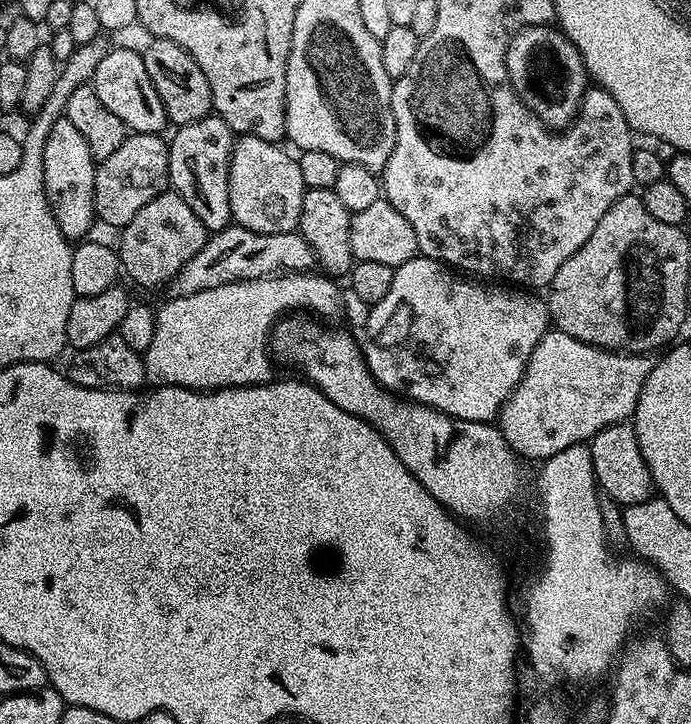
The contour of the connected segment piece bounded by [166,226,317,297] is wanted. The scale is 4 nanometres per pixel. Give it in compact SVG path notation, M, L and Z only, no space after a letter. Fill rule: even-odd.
M229 226L221 232L209 235L208 240L178 270L178 274L167 285L166 292L169 297L189 296L198 294L198 290L214 290L218 286L237 284L247 280L263 280L277 274L289 272L307 273L317 267L314 250L310 250L310 242L302 238L299 231L286 234L258 234L254 230L246 230L239 226Z

